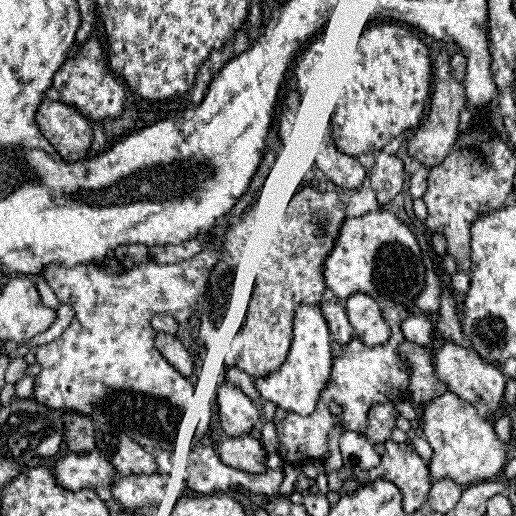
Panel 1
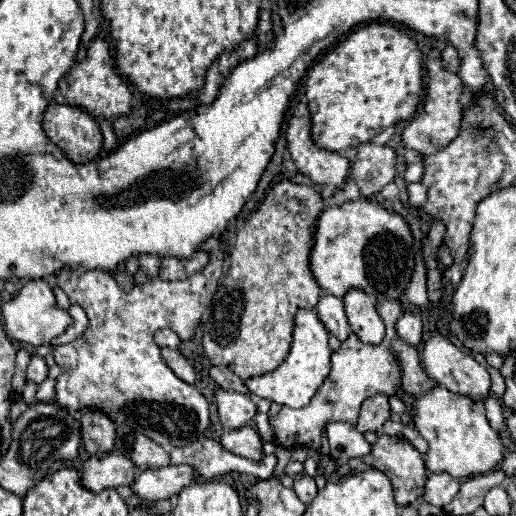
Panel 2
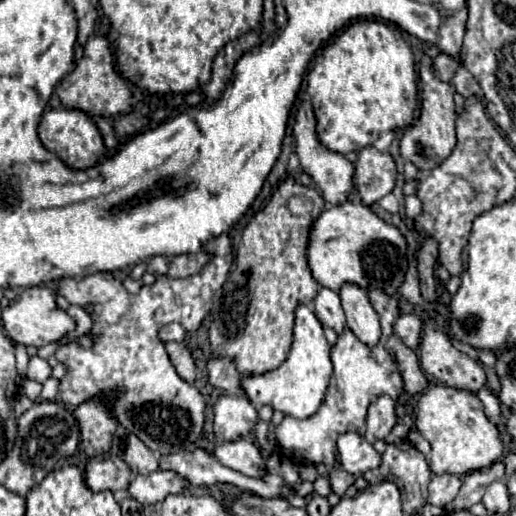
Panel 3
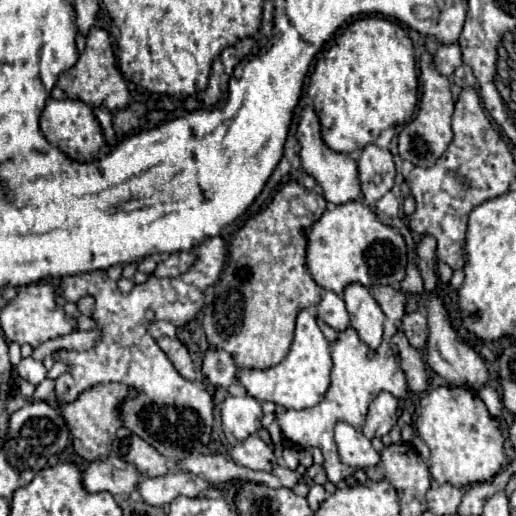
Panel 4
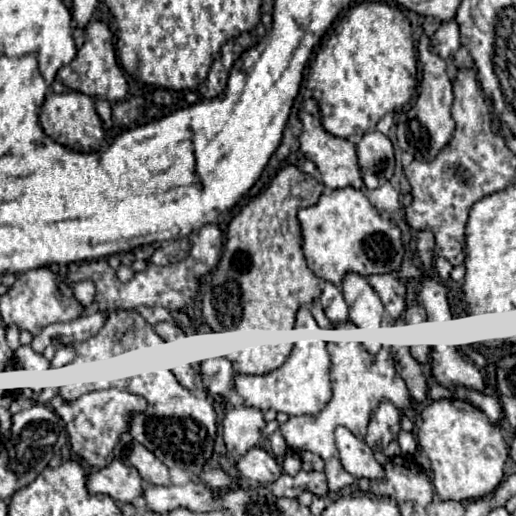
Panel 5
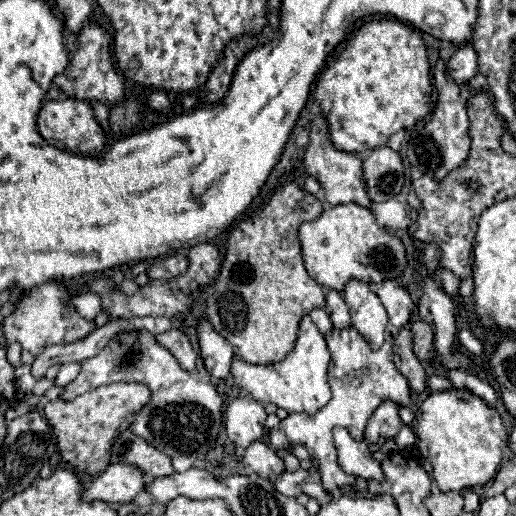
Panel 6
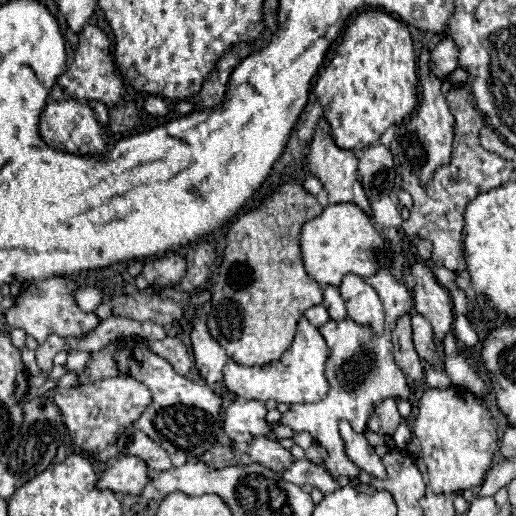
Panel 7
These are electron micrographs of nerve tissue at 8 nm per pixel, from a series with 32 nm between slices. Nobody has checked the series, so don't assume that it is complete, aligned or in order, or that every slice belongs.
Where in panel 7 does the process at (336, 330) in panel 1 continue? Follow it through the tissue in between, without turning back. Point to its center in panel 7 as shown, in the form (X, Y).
(335, 305)

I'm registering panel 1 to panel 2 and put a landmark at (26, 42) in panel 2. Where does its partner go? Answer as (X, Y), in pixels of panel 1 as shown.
(22, 37)

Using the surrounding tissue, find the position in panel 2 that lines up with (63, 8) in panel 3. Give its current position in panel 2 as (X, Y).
(68, 7)

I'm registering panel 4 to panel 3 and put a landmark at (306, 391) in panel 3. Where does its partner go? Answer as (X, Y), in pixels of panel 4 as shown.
(306, 387)

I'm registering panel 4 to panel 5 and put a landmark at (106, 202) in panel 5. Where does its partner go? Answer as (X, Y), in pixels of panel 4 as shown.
(107, 211)

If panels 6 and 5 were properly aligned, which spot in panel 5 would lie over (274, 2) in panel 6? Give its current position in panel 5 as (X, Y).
(266, 0)

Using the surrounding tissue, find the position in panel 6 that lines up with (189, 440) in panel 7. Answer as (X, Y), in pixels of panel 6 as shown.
(193, 443)

